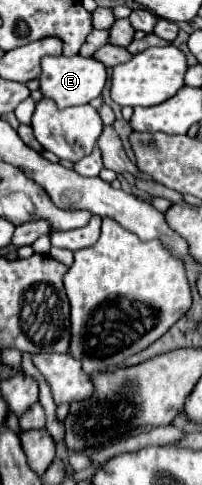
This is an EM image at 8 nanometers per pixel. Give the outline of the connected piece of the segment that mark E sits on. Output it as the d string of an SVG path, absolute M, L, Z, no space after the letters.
M47 55L41 61L41 91L45 97L55 99L59 109L71 107L71 105L83 105L89 103L91 99L99 97L105 83L107 83L107 67L103 63L99 63L93 57L83 57L83 55L73 55L73 57L65 57L65 55Z

